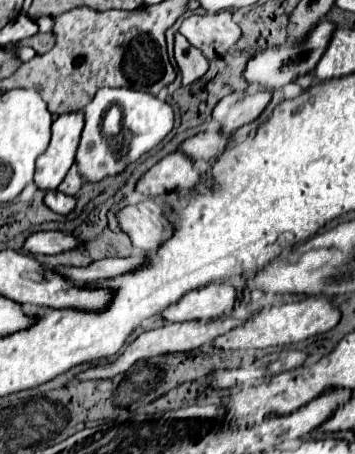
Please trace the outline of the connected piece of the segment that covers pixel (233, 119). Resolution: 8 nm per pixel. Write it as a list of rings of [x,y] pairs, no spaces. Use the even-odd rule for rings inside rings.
[[[255,89],[255,93],[253,91],[231,93],[223,97],[213,109],[213,121],[219,123],[223,135],[231,135],[235,129],[257,119],[265,109],[265,105],[269,103],[269,99],[271,93],[263,89]]]

